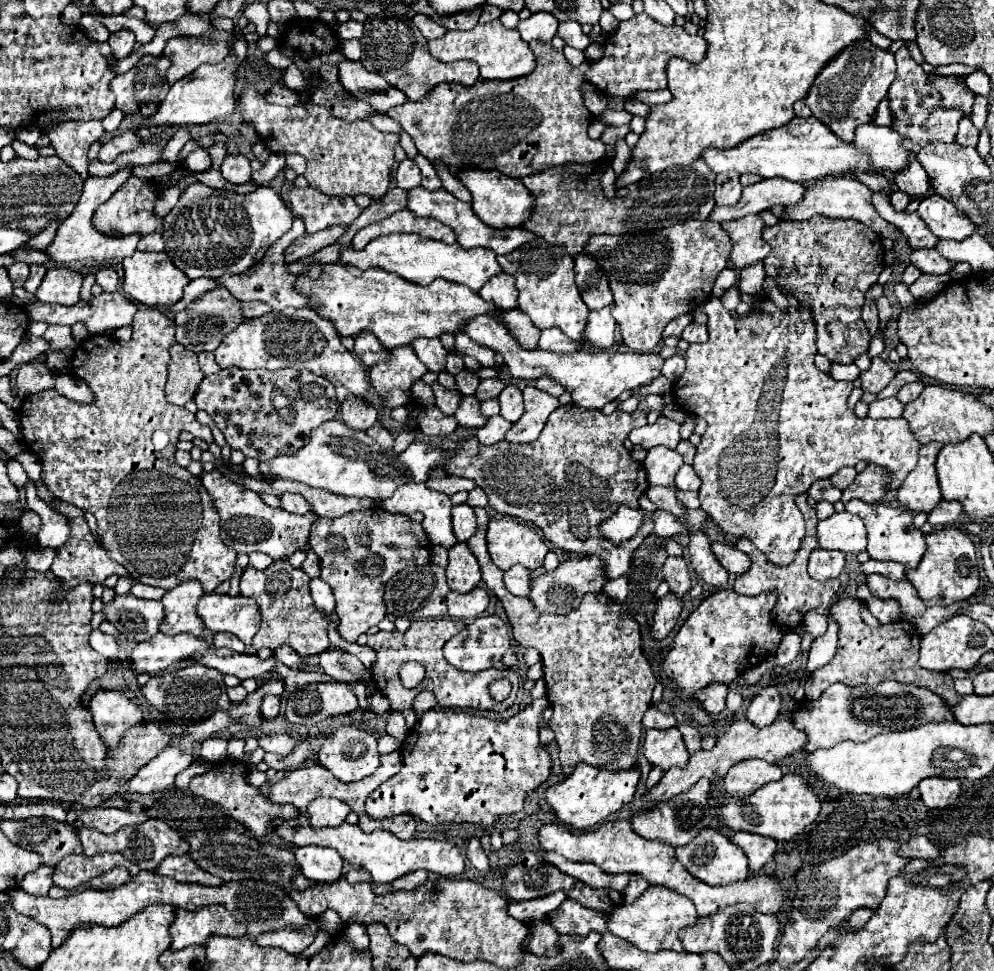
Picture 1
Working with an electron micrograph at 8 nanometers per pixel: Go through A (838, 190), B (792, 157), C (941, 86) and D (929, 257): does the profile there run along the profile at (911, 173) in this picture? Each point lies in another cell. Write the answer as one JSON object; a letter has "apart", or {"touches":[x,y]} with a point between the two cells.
{"A":"apart","B":{"touches":[905,169]},"C":"apart","D":"apart"}

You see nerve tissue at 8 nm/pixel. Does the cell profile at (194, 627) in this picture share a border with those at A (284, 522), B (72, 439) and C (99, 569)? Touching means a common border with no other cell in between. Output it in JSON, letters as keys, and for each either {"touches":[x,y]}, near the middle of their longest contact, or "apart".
{"A":"apart","B":{"touches":[188,580]},"C":"apart"}

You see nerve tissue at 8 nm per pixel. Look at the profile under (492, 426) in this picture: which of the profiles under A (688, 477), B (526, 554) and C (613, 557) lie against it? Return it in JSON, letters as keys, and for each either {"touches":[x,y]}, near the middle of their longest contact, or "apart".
{"A":"apart","B":"apart","C":{"touches":[487,444]}}

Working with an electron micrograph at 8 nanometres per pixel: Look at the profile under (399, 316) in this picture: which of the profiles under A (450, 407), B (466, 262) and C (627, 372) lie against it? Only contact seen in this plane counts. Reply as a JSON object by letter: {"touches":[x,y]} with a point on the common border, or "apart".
{"A":"apart","B":{"touches":[405,279]},"C":{"touches":[480,315]}}

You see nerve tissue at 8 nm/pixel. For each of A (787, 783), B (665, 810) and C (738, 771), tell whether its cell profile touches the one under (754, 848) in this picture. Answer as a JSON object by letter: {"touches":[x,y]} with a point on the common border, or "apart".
{"A":{"touches":[757,834]},"B":"apart","C":"apart"}

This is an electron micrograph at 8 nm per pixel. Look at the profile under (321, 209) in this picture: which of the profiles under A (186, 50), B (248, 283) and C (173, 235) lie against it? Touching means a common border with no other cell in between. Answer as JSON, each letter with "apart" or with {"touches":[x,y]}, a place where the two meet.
{"A":"apart","B":{"touches":[303,222]},"C":{"touches":[291,210]}}

